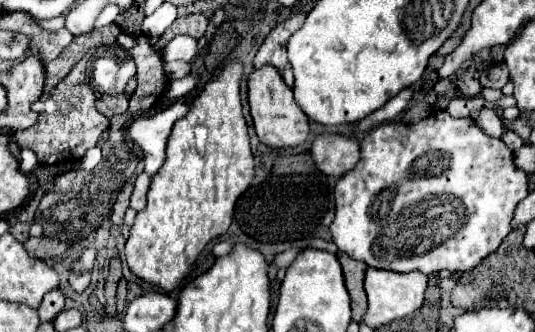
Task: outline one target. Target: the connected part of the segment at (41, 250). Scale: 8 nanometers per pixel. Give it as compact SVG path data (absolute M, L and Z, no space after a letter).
M27 238L23 242L25 250L29 256L35 256L39 260L47 260L47 258L53 258L53 256L61 256L69 246L67 244L61 244L59 240L53 240L53 238Z

